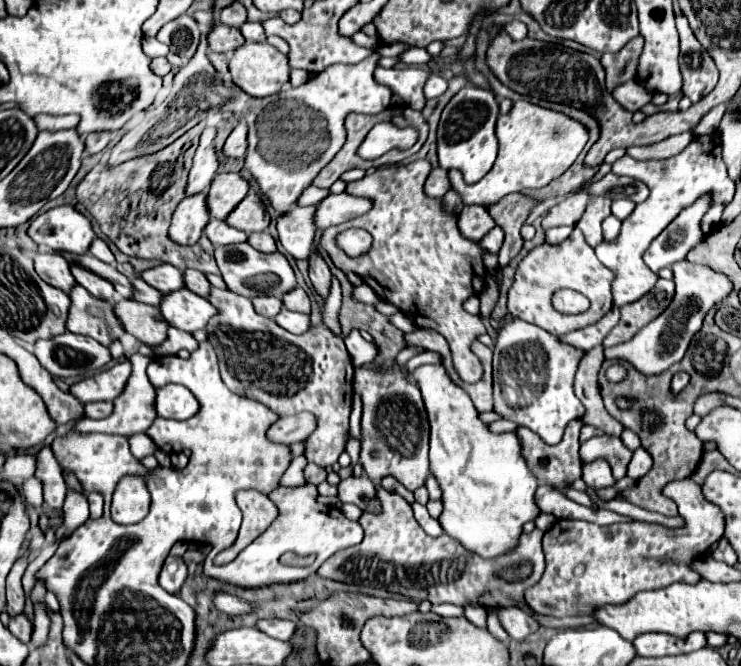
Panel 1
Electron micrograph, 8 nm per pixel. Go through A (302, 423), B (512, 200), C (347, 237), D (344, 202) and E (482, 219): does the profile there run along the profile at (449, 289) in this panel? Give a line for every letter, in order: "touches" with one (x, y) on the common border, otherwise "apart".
A: apart
B: touches (503, 237)
C: touches (344, 250)
D: touches (356, 216)
E: touches (466, 236)

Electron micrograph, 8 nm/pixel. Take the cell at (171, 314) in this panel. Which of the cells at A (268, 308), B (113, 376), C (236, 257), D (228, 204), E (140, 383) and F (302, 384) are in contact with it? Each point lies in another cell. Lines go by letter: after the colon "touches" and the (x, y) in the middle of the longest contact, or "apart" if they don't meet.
A: apart
B: apart
C: apart
D: apart
E: apart
F: touches (214, 314)

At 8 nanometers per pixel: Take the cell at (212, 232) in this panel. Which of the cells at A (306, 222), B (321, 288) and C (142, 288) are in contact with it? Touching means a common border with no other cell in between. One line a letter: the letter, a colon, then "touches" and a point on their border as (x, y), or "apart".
A: apart
B: apart
C: apart

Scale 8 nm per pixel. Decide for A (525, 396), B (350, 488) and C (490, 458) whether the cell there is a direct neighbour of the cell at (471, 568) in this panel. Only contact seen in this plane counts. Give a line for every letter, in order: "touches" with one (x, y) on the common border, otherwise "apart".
A: apart
B: touches (379, 504)
C: touches (478, 554)

